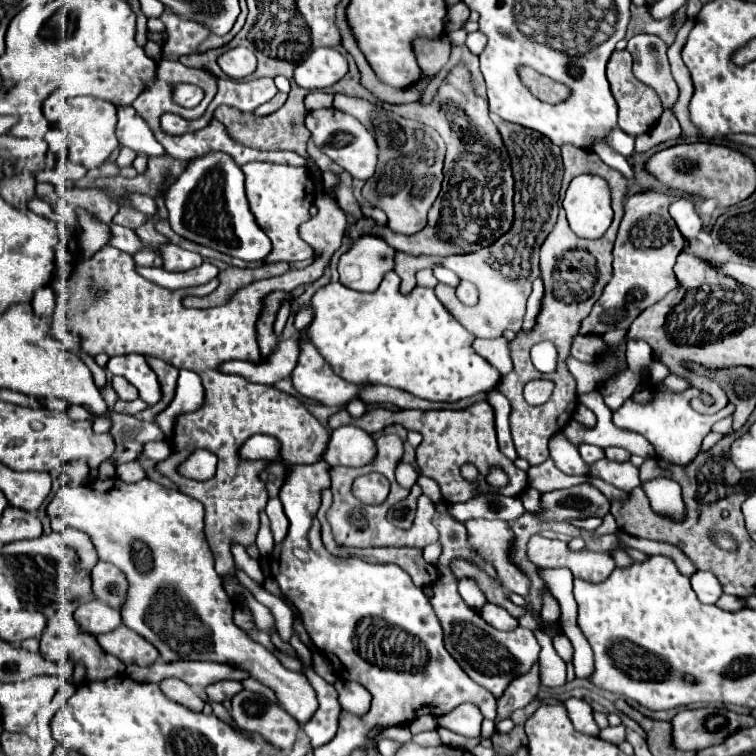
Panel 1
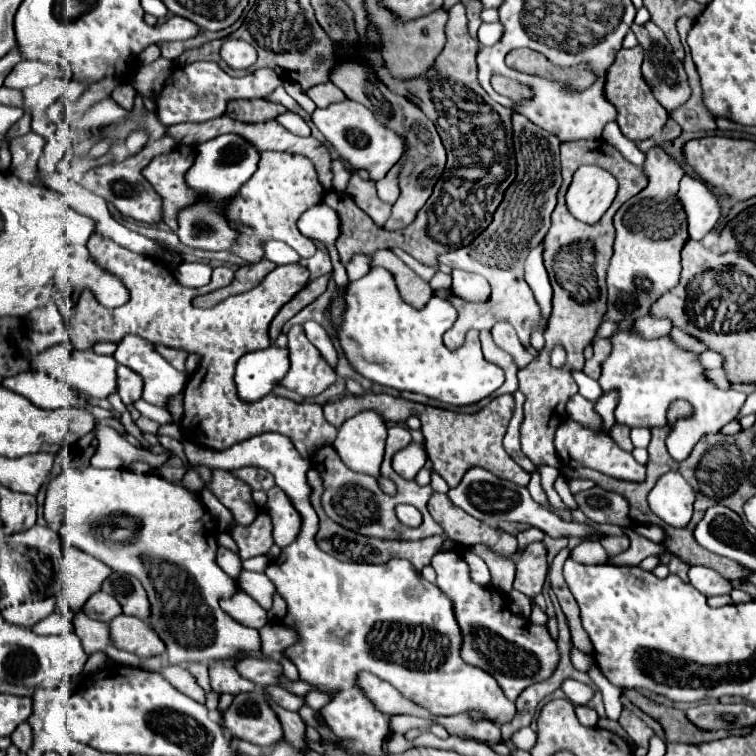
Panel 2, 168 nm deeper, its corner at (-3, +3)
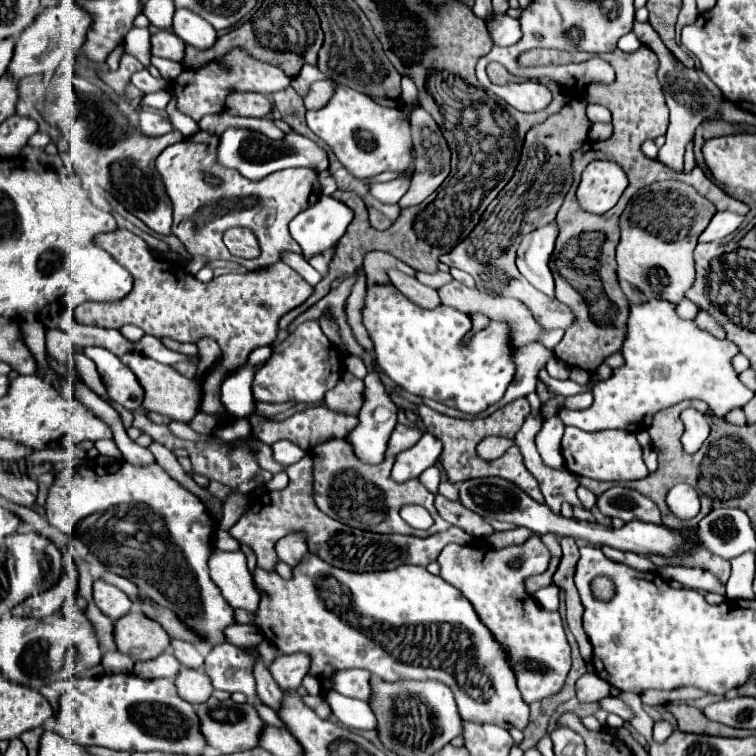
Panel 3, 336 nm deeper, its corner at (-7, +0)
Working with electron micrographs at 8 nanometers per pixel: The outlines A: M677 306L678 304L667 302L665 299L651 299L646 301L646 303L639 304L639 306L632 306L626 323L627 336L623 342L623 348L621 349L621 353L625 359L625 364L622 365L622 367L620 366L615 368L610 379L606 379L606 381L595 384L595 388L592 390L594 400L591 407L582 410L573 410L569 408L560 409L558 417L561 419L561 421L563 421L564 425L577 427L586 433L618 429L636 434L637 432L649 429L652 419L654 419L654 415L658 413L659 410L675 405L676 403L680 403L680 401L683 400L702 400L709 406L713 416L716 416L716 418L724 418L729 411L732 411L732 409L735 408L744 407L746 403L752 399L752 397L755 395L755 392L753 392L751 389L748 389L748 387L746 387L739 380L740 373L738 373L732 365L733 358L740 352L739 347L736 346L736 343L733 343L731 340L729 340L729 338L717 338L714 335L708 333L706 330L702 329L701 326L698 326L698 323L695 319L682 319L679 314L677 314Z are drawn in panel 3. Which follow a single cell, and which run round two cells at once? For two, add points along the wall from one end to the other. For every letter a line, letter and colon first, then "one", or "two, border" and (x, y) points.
A: one

